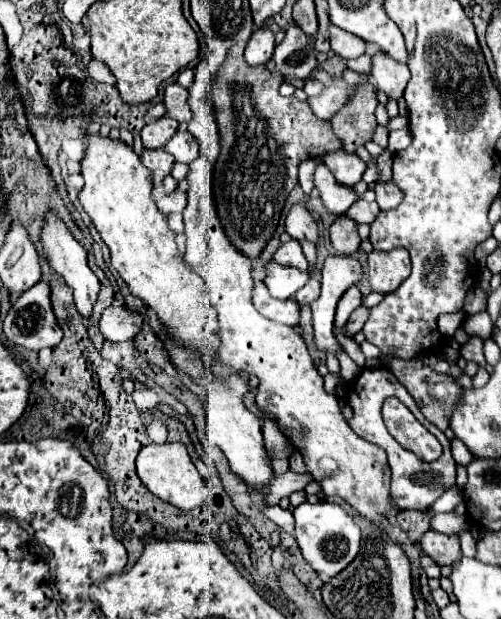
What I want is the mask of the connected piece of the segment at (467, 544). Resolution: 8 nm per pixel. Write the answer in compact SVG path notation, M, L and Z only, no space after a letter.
M465 530L465 532L461 532L459 534L459 540L461 540L461 550L463 550L463 556L467 556L467 558L475 558L475 552L477 552L477 542L475 542L475 538L469 534L469 530Z

